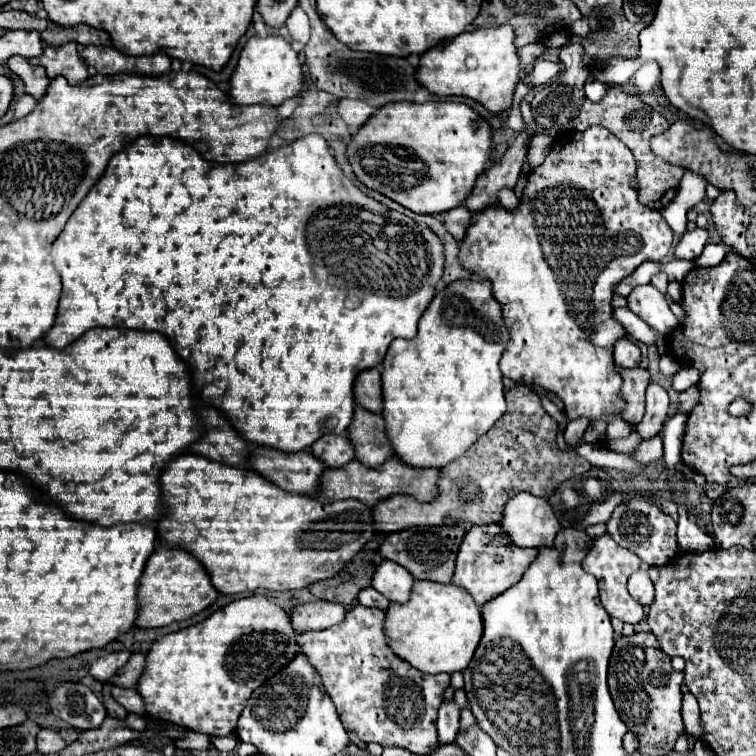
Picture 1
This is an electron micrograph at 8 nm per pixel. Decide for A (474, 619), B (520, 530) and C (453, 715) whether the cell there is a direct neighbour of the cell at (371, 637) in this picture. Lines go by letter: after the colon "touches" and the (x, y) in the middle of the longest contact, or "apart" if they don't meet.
A: touches (403, 657)
B: apart
C: touches (435, 723)

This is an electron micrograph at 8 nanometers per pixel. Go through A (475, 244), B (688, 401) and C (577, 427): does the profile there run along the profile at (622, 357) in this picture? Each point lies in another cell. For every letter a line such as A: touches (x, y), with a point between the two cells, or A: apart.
A: touches (613, 350)
B: apart
C: apart

